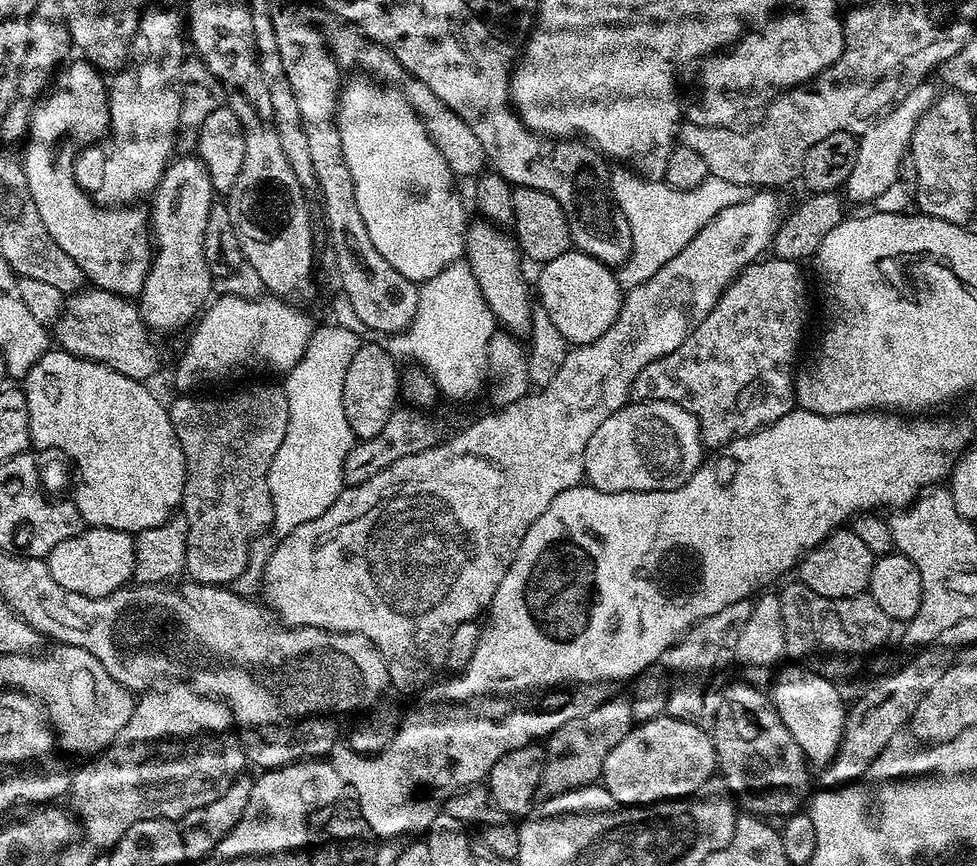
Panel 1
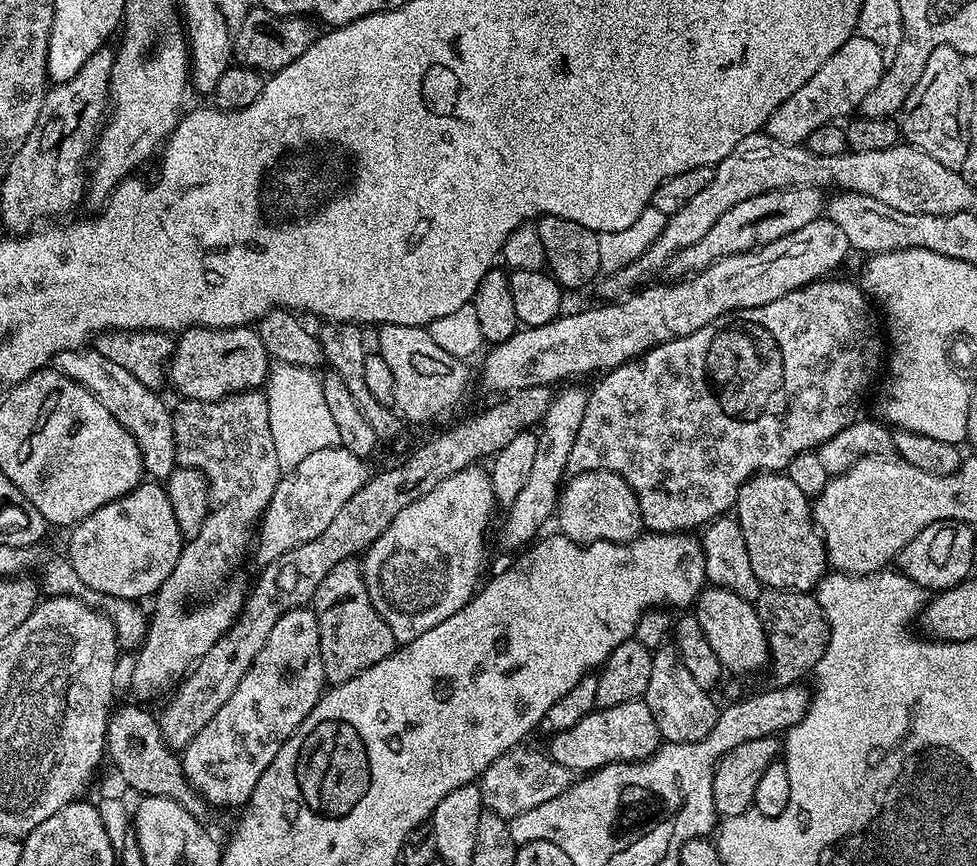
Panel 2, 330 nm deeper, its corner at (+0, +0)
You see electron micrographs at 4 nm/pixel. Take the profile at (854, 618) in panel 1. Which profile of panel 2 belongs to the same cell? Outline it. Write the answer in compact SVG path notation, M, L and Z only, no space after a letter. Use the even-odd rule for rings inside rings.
M764 590L754 602L764 631L768 634L771 668L776 670L776 676L781 685L800 684L803 676L815 669L816 663L826 654L828 649L829 618L824 607L816 601L815 595L806 592L789 592L787 590Z

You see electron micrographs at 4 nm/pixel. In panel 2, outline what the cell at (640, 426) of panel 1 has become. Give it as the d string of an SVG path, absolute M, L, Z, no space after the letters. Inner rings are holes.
M597 470L572 476L559 495L559 531L578 544L592 544L596 540L612 540L622 544L635 540L642 532L640 503L636 492L623 475Z

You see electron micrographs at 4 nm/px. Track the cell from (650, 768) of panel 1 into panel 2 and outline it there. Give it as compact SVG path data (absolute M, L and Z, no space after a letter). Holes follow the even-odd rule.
M643 699L627 700L613 708L592 712L578 726L562 730L551 737L550 755L554 762L571 768L573 773L587 774L603 768L605 764L631 764L656 755L662 743L656 715L648 709Z

